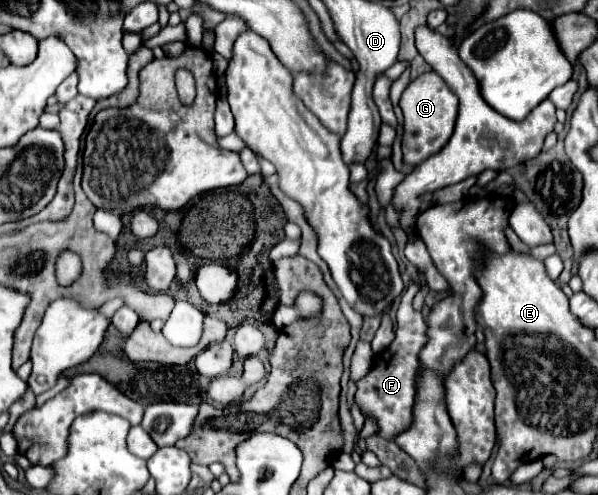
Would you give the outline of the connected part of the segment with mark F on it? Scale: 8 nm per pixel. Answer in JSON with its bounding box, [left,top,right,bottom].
[355,283,427,439]

